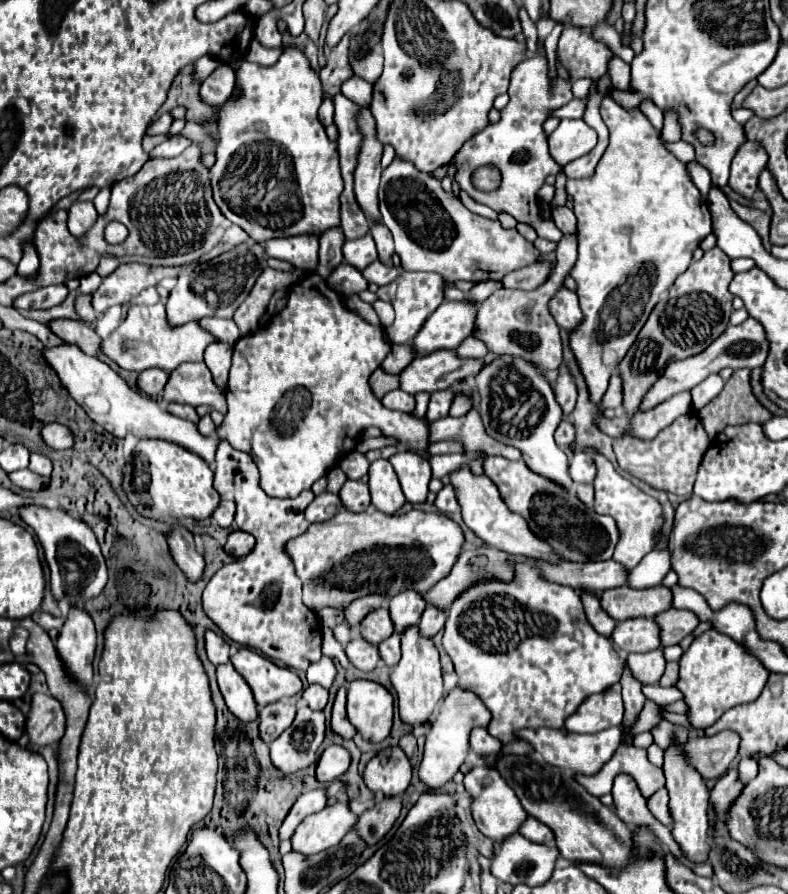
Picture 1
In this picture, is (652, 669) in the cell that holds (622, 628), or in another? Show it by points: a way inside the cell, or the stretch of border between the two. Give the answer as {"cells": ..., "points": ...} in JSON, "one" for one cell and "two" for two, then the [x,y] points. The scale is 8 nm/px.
{"cells":"two","points":[[625,654],[645,653],[653,650],[658,650],[661,647]]}

